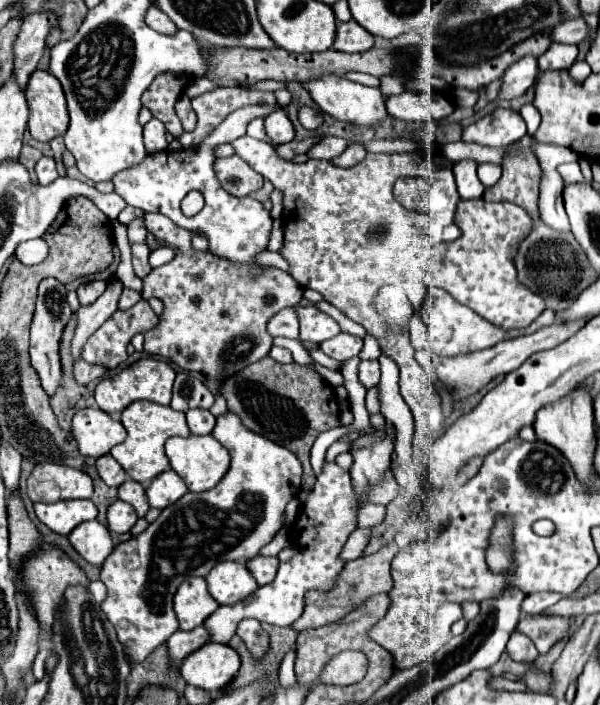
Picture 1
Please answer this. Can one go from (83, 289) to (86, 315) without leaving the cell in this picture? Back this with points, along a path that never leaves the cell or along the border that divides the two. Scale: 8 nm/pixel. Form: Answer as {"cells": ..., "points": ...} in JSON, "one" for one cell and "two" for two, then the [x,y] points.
{"cells":"two","points":[[81,305],[87,306],[93,304],[100,296],[102,296],[102,294],[106,291],[106,288],[109,286],[109,284]]}

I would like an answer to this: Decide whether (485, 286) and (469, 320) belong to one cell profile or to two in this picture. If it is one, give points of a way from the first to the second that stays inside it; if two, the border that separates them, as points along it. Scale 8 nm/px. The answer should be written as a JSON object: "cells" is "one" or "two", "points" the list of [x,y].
{"cells":"two","points":[[444,289],[454,296],[458,302],[471,308],[482,318],[486,318],[488,322],[506,330],[527,328],[547,308]]}

